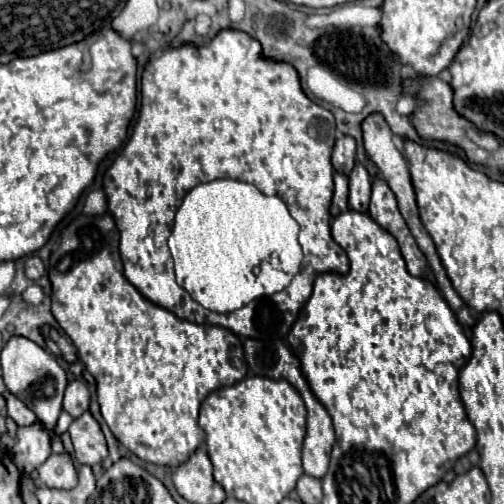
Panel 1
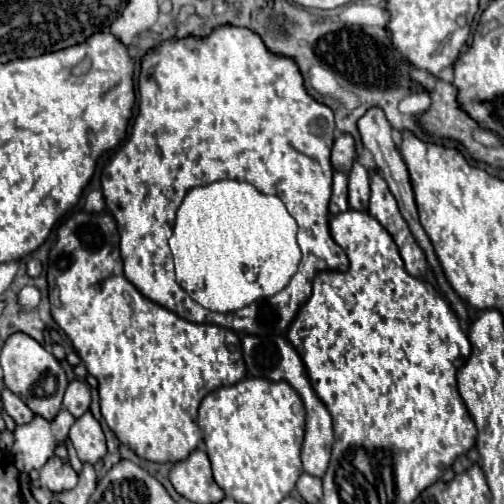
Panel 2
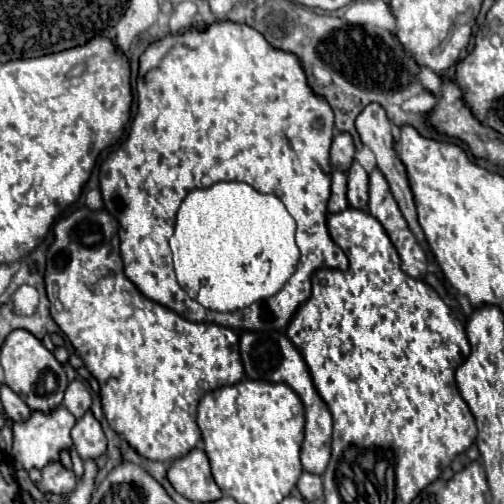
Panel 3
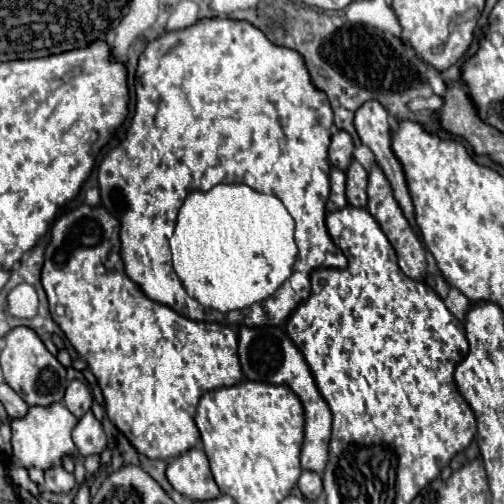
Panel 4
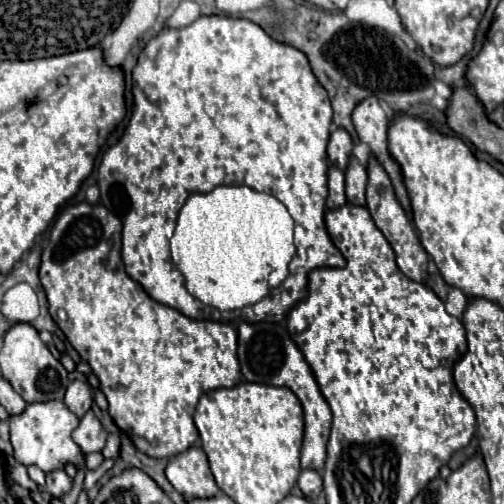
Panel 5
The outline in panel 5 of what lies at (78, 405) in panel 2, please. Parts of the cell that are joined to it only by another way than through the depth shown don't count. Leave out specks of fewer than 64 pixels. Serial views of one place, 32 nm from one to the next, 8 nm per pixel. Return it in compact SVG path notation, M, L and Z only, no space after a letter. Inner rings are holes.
M74 380L70 382L70 386L66 388L66 396L64 396L64 404L70 408L72 414L76 414L78 418L82 418L90 406L92 406L92 390L88 384Z

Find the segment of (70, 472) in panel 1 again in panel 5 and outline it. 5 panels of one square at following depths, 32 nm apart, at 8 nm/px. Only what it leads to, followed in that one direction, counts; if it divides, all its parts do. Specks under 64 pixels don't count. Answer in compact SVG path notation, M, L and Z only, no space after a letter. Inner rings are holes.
M64 470L46 474L46 492L50 492L52 496L58 498L58 496L70 492L70 488L72 488L72 478Z

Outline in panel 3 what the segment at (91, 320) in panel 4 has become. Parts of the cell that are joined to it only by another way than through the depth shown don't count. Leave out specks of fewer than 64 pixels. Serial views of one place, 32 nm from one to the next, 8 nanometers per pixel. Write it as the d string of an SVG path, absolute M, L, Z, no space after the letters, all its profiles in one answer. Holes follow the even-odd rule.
M80 208L76 212L72 212L70 216L62 218L56 226L54 226L54 244L48 250L48 262L46 262L46 292L48 292L48 300L50 300L50 314L54 318L54 322L60 326L60 330L70 338L72 346L76 348L78 356L84 360L84 366L90 370L90 374L98 380L100 384L100 398L102 398L102 410L104 416L110 424L110 428L122 438L126 440L140 456L148 458L148 460L176 460L186 456L192 448L196 448L198 440L202 438L200 428L196 426L196 408L198 402L202 400L202 396L208 390L216 390L220 386L226 384L236 384L244 378L244 366L240 360L240 338L234 330L218 326L218 324L196 324L196 322L188 322L182 316L178 316L176 312L172 312L166 306L160 306L156 302L152 302L150 298L146 298L126 276L124 276L124 266L122 266L122 258L120 258L120 242L118 242L118 222L106 212L106 210L88 210L88 208Z

